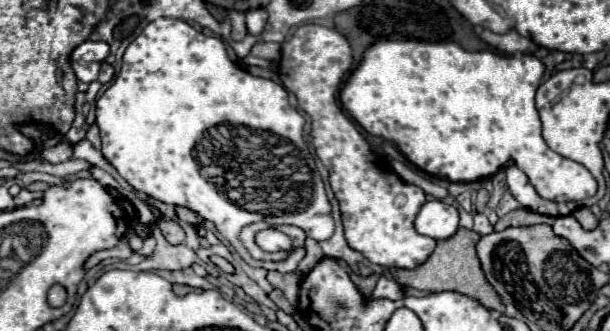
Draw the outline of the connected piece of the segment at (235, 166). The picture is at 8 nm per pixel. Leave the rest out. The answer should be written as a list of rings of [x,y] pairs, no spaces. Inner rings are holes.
[[[155,19],[151,21],[143,33],[127,47],[125,55],[123,55],[123,67],[119,71],[119,75],[115,77],[115,83],[111,87],[107,87],[107,91],[97,99],[97,127],[99,127],[99,135],[101,135],[101,153],[103,157],[117,169],[117,173],[139,193],[145,193],[151,199],[163,201],[167,205],[179,205],[179,207],[187,207],[193,209],[195,213],[199,213],[205,221],[211,221],[217,231],[221,233],[221,237],[225,237],[235,249],[237,253],[243,257],[245,263],[249,263],[251,267],[263,267],[263,269],[275,269],[281,273],[291,273],[297,269],[299,261],[257,261],[249,255],[249,251],[243,247],[239,233],[245,225],[251,225],[255,221],[265,221],[271,227],[277,225],[295,225],[299,229],[303,229],[309,237],[313,237],[315,241],[325,241],[333,235],[333,217],[331,217],[331,205],[327,201],[325,195],[325,187],[321,181],[321,175],[315,167],[315,161],[307,149],[307,143],[303,139],[303,115],[293,109],[287,101],[287,91],[271,81],[271,79],[263,79],[263,77],[253,77],[247,71],[239,69],[227,55],[225,45],[219,37],[207,37],[201,31],[197,31],[195,27],[191,27],[185,21],[179,19]]]

